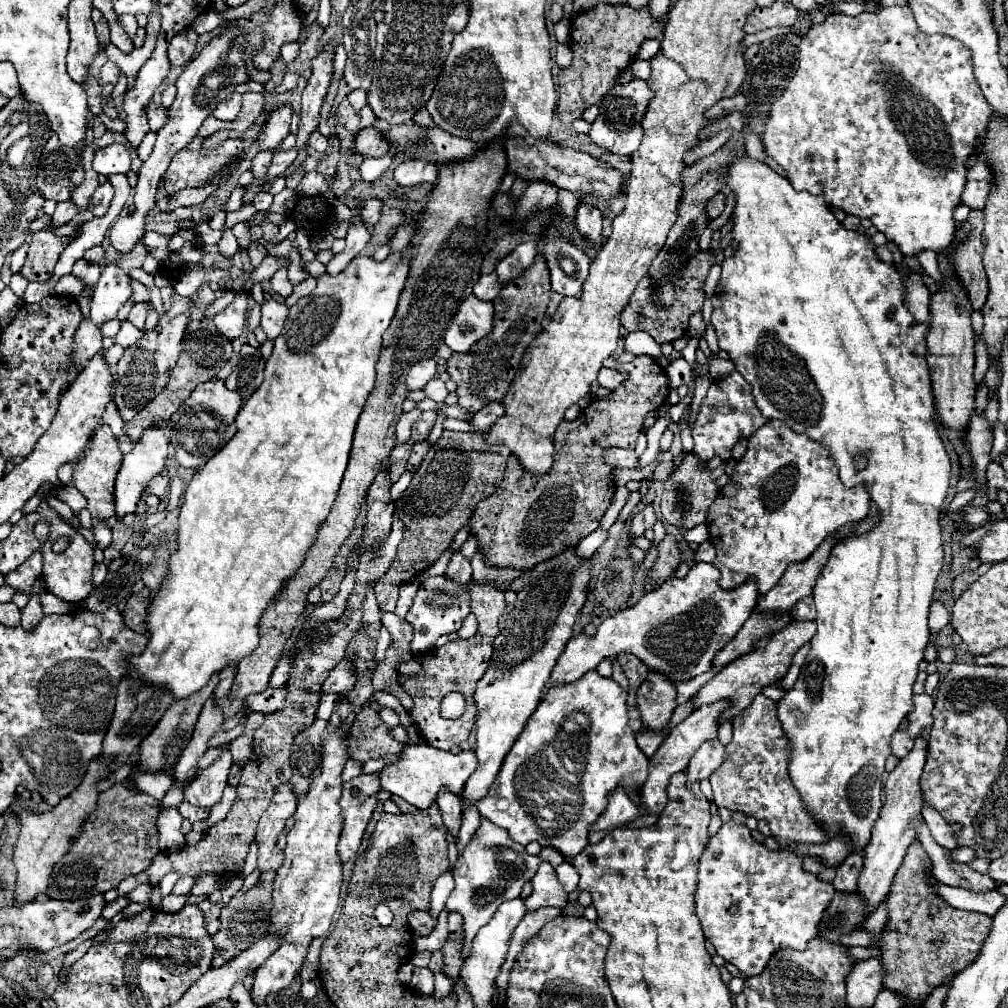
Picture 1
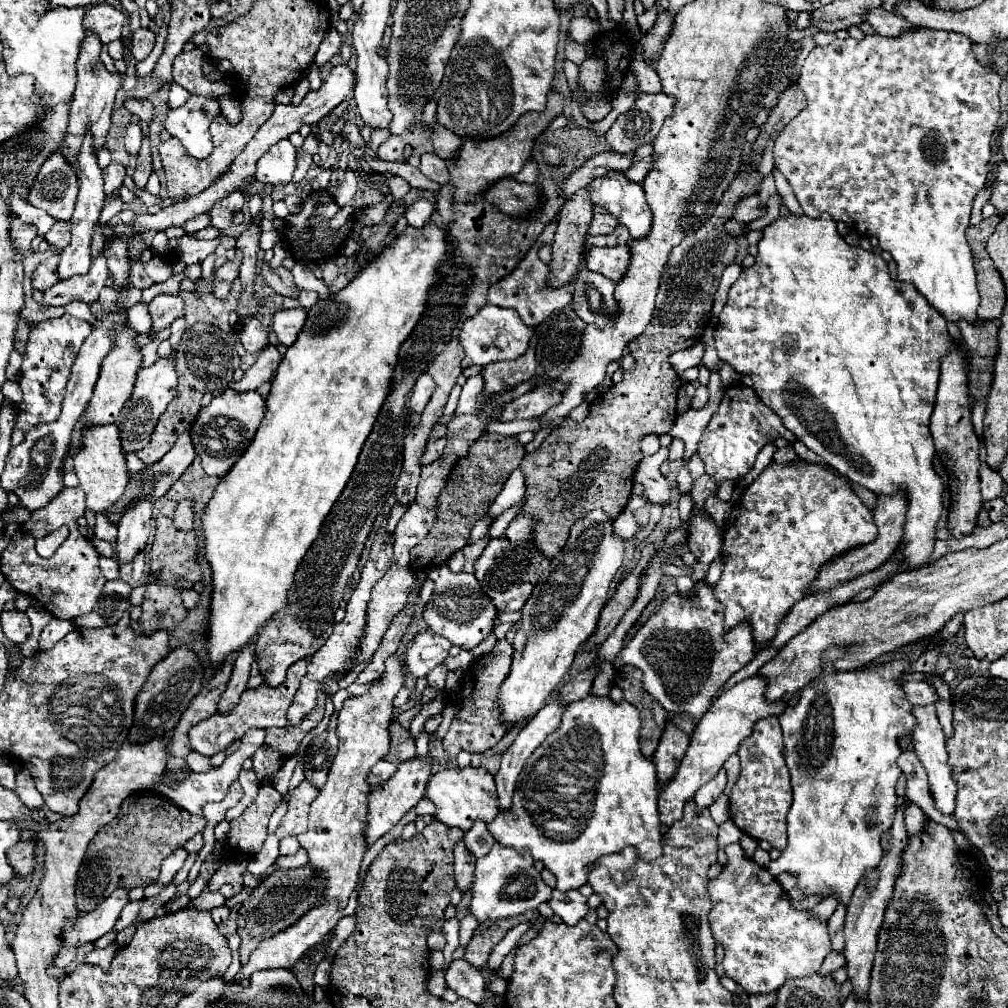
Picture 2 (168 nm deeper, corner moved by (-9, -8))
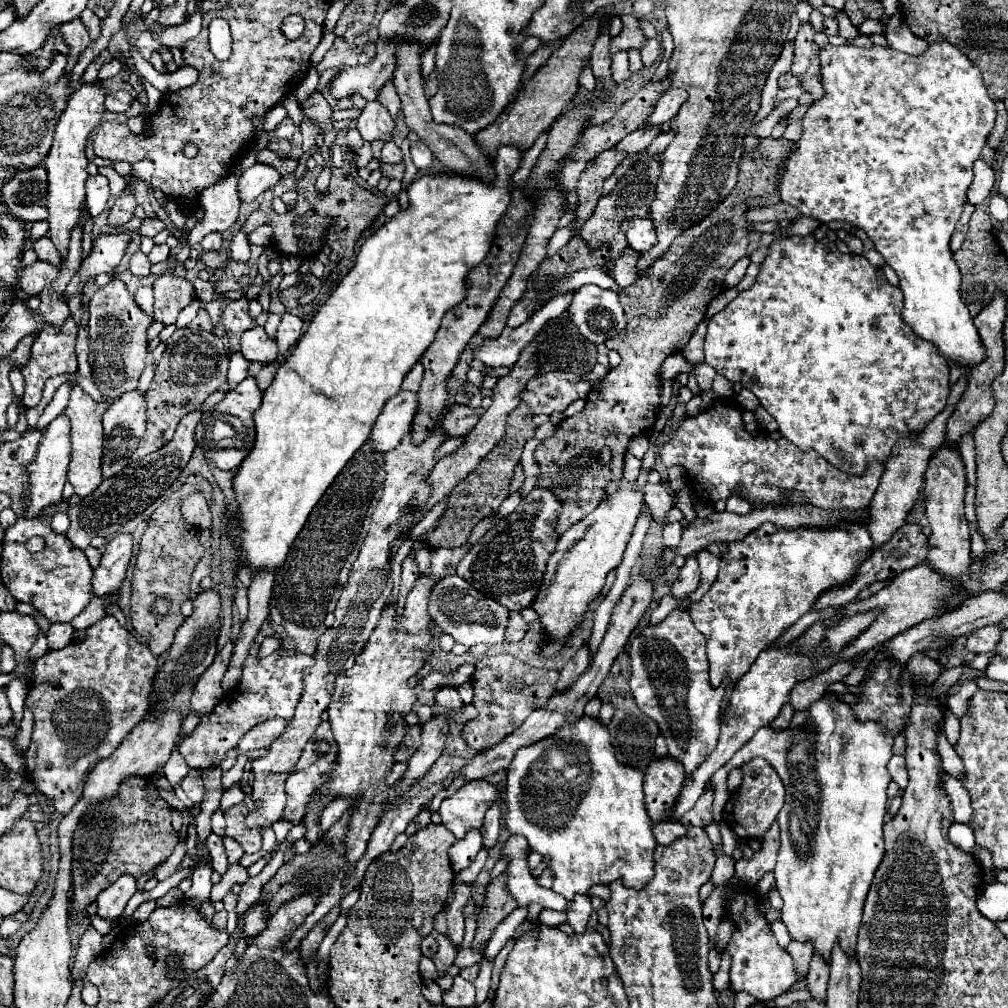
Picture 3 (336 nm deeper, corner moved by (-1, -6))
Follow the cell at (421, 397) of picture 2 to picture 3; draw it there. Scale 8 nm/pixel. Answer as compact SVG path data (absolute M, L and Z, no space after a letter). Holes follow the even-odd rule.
M399 391L387 401L371 429L373 447L377 451L387 453L401 443L405 433L411 429L413 417L417 413L417 403L419 399L415 391Z

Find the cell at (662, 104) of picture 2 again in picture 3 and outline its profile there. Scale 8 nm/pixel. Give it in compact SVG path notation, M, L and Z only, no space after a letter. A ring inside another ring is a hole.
M667 89L665 93L661 93L661 99L655 101L653 105L653 113L649 115L649 121L645 123L647 127L655 127L655 125L663 125L665 121L669 121L681 107L681 103L687 99L687 93L683 89Z

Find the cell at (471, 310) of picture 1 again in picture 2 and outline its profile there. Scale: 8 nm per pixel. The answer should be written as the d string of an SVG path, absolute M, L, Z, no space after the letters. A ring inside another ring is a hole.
M485 305L477 317L467 319L459 335L465 355L479 365L489 365L495 361L511 361L521 357L527 351L531 337L533 337L533 329L521 323L517 311L495 307L495 305Z

